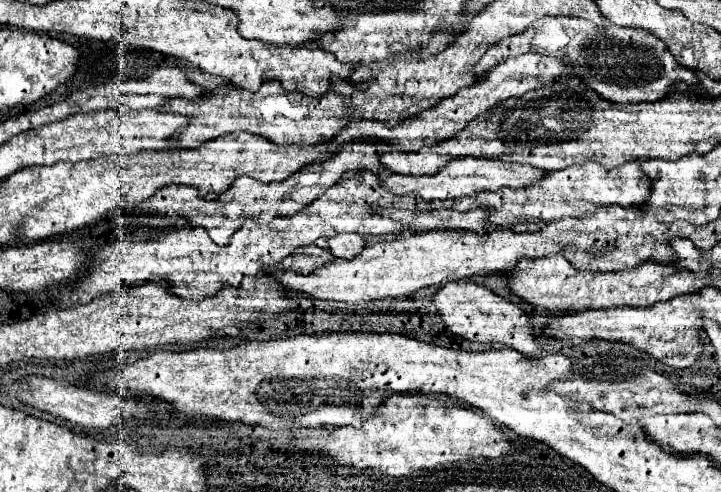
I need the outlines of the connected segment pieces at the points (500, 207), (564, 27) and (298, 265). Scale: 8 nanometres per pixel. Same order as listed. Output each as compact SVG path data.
M640 159L638 161L626 161L624 165L606 171L598 163L584 163L584 165L572 165L560 171L546 173L540 181L532 185L524 185L520 189L502 187L498 191L484 191L469 196L452 200L452 208L459 211L470 211L476 208L490 209L488 219L494 227L508 227L512 229L516 223L526 221L556 221L562 219L562 215L590 215L592 211L598 211L604 205L620 205L630 207L639 204L640 197Z
M576 17L538 19L526 31L506 37L504 41L500 39L500 43L494 43L476 63L476 75L484 77L484 73L488 73L494 65L520 53L570 57L574 75L610 103L656 101L668 95L674 83L686 83L690 87L698 83L696 71L682 67L672 57L666 43L652 33L640 31L640 27L634 25L616 25L610 21L600 27Z
M310 245L310 247L302 247L298 251L294 251L292 255L288 255L282 265L286 269L292 269L292 271L300 271L300 273L308 273L320 265L326 263L326 259L332 259L330 251L328 249L320 249L316 245Z

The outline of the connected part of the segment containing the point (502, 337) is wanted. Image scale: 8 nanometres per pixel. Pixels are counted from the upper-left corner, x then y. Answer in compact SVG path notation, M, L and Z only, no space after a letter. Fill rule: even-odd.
M472 281L446 283L442 289L438 289L432 303L438 307L438 315L450 327L450 331L464 339L492 343L492 345L506 345L528 357L538 353L540 341L532 335L530 327L532 317L526 315L518 305L502 299L500 295L488 291L486 287L480 287Z

